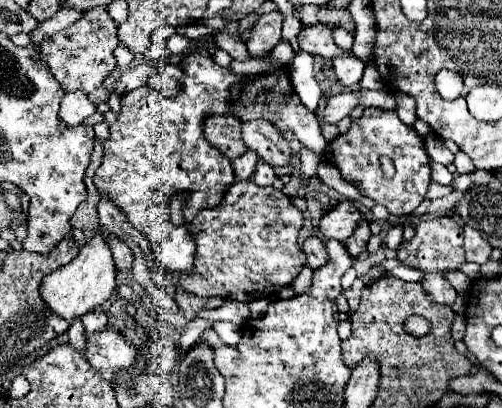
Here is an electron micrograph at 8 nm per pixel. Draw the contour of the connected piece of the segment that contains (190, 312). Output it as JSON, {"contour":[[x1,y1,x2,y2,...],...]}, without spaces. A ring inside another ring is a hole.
{"contour":[[177,290,177,292,175,292,175,302,177,302,179,310,185,314,185,318,187,318,187,320,193,320,199,310,219,308,219,306,223,306,225,300,221,300,221,298,199,298,199,296,187,294,187,292,183,292,183,290]]}

